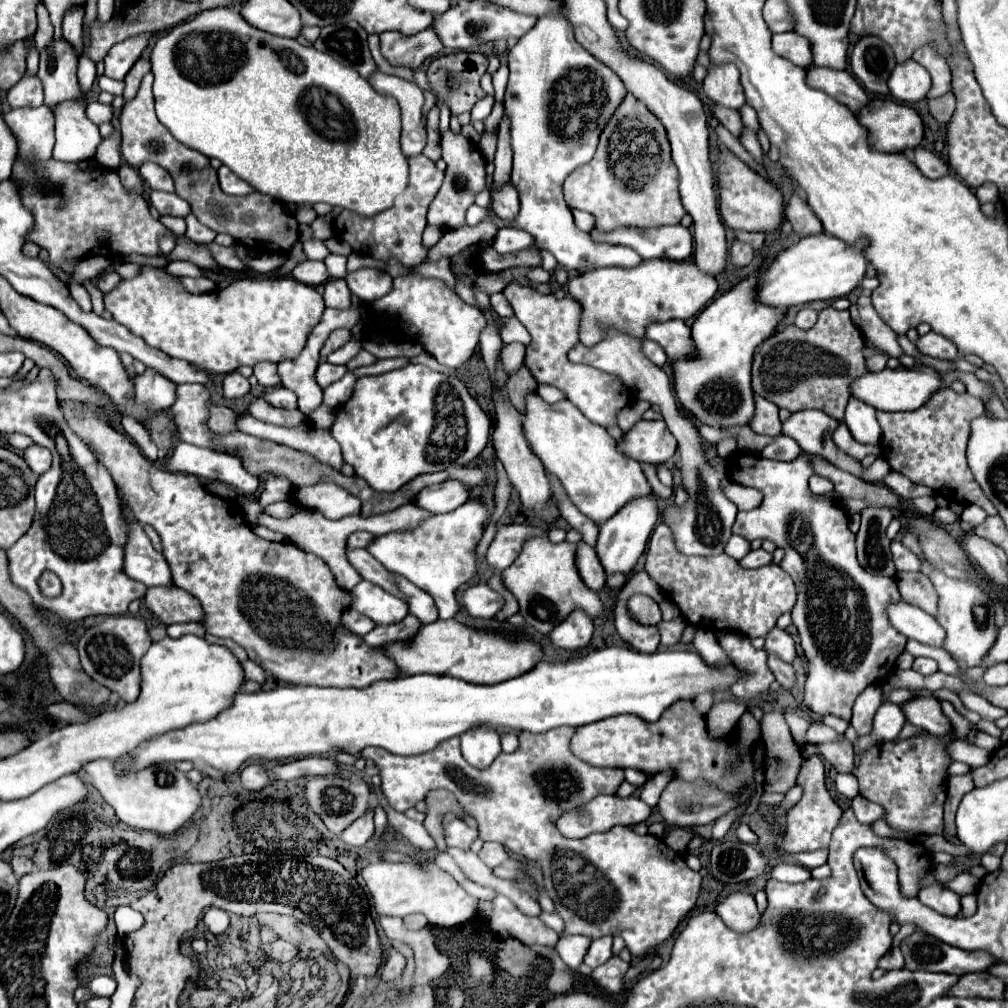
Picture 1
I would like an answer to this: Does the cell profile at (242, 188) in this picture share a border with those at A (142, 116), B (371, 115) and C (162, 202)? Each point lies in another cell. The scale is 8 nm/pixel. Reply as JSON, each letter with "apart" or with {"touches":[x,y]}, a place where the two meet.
{"A":{"touches":[220,187]},"B":{"touches":[239,176]},"C":"apart"}

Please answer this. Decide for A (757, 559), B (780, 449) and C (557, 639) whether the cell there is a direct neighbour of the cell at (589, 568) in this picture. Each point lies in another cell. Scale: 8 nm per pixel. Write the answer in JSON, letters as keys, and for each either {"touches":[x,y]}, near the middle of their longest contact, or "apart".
{"A":"apart","B":"apart","C":"apart"}

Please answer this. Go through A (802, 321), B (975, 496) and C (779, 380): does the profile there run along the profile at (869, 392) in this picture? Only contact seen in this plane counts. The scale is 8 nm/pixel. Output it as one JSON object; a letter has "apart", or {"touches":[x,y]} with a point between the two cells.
{"A":"apart","B":{"touches":[910,410]},"C":{"touches":[855,379]}}

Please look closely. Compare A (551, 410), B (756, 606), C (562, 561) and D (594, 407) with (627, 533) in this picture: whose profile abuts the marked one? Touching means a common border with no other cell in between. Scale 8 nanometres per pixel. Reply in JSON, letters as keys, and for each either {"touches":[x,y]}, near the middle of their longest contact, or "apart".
{"A":{"touches":[622,507]},"B":{"touches":[648,537]},"C":"apart","D":"apart"}

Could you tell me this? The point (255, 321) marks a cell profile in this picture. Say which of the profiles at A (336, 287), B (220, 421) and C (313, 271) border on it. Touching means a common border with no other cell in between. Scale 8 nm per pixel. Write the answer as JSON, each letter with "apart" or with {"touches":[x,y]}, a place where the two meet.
{"A":{"touches":[324,301]},"B":"apart","C":{"touches":[301,281]}}

